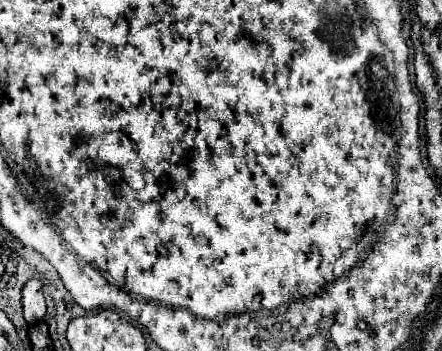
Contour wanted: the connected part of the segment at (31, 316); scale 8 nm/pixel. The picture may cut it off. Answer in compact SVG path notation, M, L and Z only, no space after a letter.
M33 278L23 288L23 310L27 324L37 324L45 316L45 296L43 296L41 280Z

